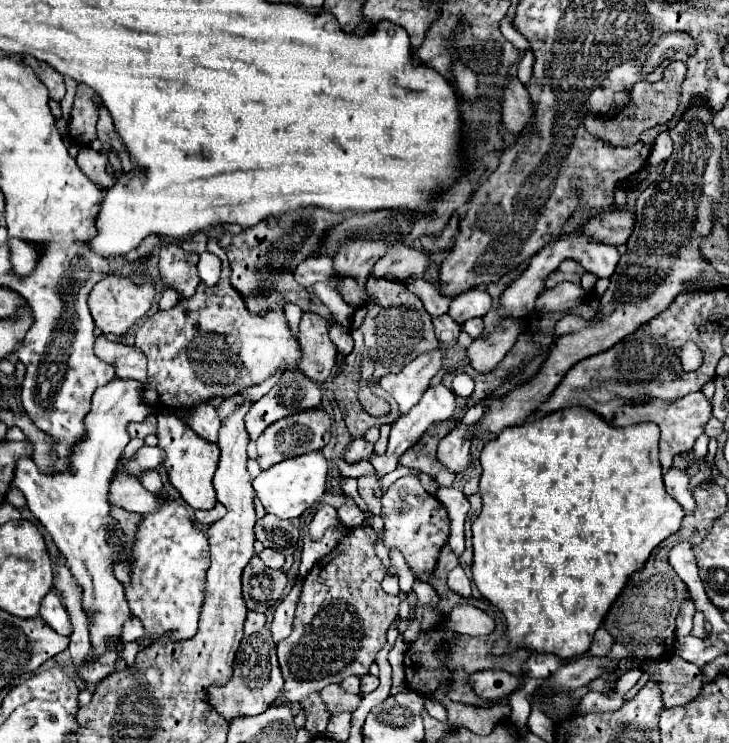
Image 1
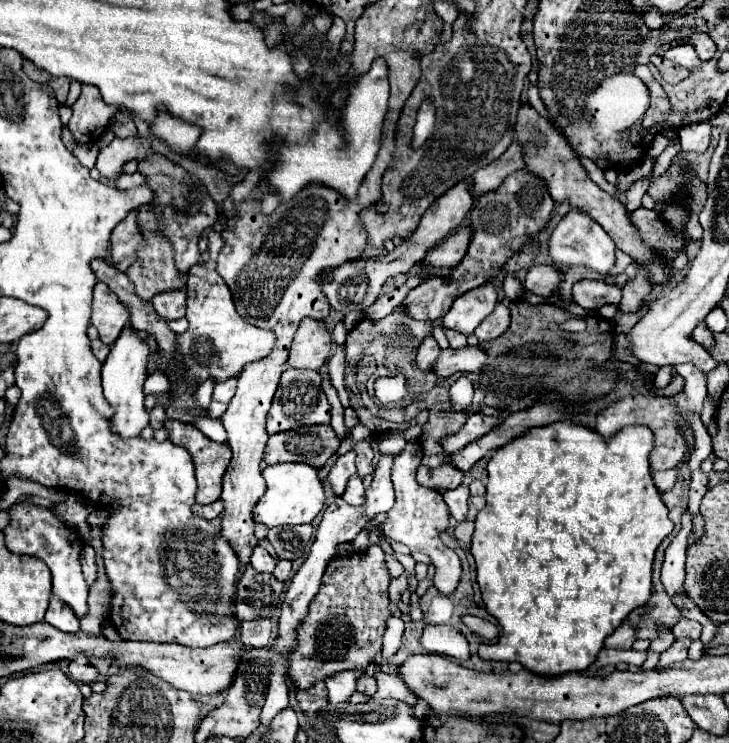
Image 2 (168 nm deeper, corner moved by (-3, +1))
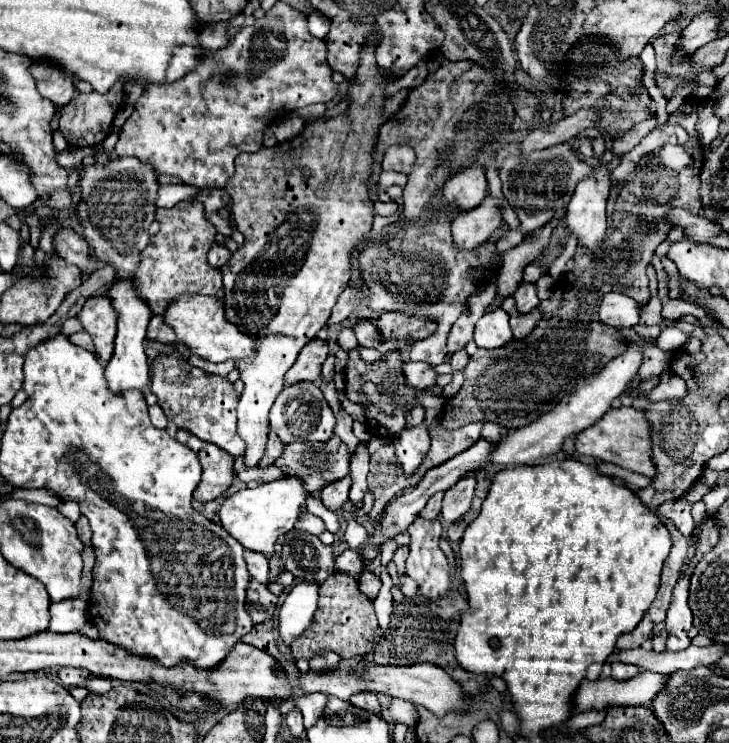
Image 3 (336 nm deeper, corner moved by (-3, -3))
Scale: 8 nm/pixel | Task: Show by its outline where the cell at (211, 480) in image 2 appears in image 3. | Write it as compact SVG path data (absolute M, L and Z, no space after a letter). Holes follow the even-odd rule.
M178 429L176 439L198 455L204 469L202 481L194 491L194 499L196 499L194 509L200 511L204 517L214 519L218 513L218 503L214 499L218 499L232 485L232 479L234 479L234 457L224 453L224 449L194 437L186 429ZM206 501L212 501L212 503L206 503Z

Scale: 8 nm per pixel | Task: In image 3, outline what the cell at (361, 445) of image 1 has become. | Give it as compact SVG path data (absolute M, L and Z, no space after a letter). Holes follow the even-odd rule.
M344 477L336 483L326 485L320 493L324 507L328 507L330 511L342 509L342 505L348 501L348 489L350 489L350 477Z

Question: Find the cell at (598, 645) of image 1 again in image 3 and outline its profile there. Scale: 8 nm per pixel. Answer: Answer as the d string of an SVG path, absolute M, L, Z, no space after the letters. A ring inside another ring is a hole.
M644 615L644 619L638 623L638 627L632 633L626 633L620 637L620 641L616 643L618 649L636 649L640 647L646 639L650 639L654 633L654 623L650 621L648 615Z

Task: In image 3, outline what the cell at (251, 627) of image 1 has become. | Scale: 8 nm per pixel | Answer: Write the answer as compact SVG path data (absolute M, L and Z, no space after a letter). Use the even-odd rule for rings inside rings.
M266 621L266 623L260 623L260 625L254 625L254 629L242 637L244 643L256 647L256 649L262 649L266 653L270 653L272 657L280 659L282 663L288 661L280 649L278 649L278 639L276 639L276 631L274 631L274 623L272 621Z

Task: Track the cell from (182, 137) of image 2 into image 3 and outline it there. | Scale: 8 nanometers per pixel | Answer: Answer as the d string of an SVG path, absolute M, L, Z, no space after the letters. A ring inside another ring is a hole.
M276 1L262 19L240 29L226 47L210 51L208 61L200 61L200 65L180 81L146 85L134 113L120 131L116 151L120 157L134 155L140 161L152 163L158 173L176 175L186 185L220 189L234 175L234 159L240 153L254 153L262 147L262 135L270 123L306 105L328 103L336 93L338 85L332 81L332 69L326 63L326 43L310 35L304 13ZM224 75L230 77L228 83L224 83Z

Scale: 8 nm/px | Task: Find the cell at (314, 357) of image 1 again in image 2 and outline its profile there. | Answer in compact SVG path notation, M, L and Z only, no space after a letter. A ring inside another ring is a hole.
M306 317L300 321L300 327L294 335L294 343L290 347L288 365L296 369L314 369L324 367L326 359L332 351L332 337L326 329L324 321L312 321Z

